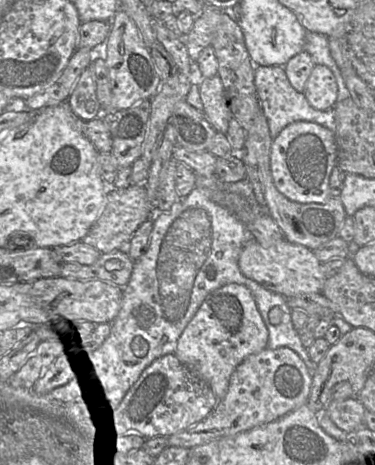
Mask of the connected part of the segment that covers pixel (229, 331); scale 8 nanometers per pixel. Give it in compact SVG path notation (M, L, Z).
M226 284L212 291L180 335L175 355L212 389L218 400L225 397L235 368L247 357L268 346L269 332L250 290Z

